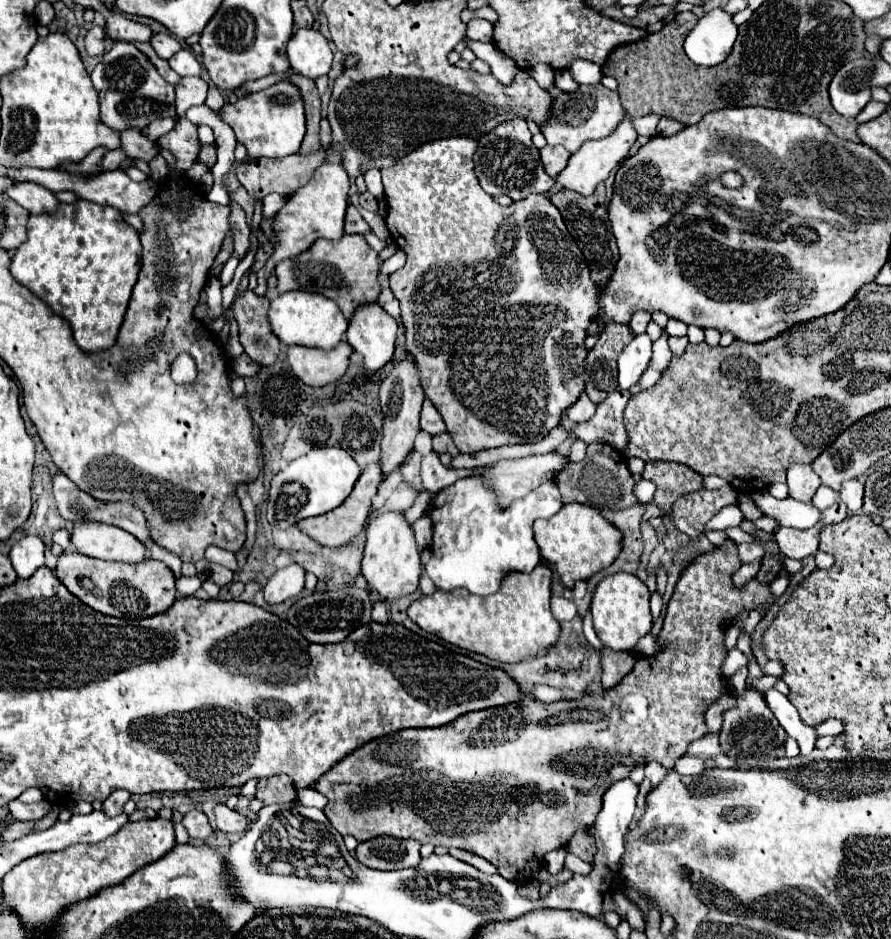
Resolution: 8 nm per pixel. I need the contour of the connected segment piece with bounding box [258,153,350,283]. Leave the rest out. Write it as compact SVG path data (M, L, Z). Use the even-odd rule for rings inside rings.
M330 153L326 163L318 167L312 175L312 179L294 191L286 205L278 211L274 217L274 253L266 261L266 265L258 271L258 283L266 281L266 277L274 271L276 263L284 259L296 259L302 251L310 249L310 245L324 237L324 239L340 239L344 235L344 215L348 207L348 189L350 181L346 171L342 171L342 163L338 163L338 155Z

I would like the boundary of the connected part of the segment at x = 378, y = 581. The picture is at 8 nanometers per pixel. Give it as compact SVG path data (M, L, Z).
M386 511L386 513L374 517L368 523L366 535L368 535L368 541L364 547L362 575L368 583L368 589L376 591L378 599L382 599L382 601L390 601L390 599L402 597L406 593L414 593L418 587L418 577L422 571L422 565L420 565L420 553L418 553L414 529L406 521L404 513Z

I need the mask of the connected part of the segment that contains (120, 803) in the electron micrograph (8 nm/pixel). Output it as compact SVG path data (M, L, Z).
M116 789L116 791L104 801L104 811L106 811L106 815L120 815L128 799L130 799L130 791L126 791L126 789Z

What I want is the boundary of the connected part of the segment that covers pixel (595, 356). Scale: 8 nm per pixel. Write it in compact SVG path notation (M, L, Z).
M606 323L598 337L598 343L588 351L584 361L584 383L586 393L594 403L600 403L616 385L616 359L622 349L634 339L628 325Z

